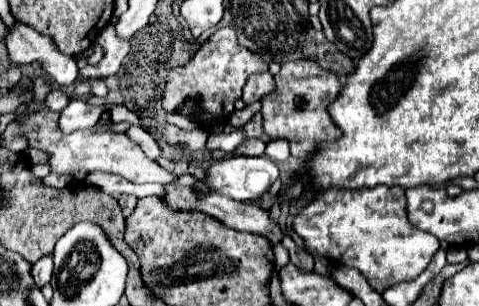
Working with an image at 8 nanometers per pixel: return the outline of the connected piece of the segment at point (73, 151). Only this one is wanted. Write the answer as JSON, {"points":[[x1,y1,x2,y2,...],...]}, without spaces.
{"points":[[29,104,27,110,33,110,31,116,19,116,19,120,23,122,23,132,29,138,29,146,31,148,39,148,43,152,51,154,51,168,55,174,71,174,77,170,83,172,111,172,111,174,119,174,131,182,159,182,159,184,167,184,173,182,175,176,169,174,167,170,163,170,155,160,147,158,143,154,143,150,131,142,125,134,117,134,111,130,83,130,83,132,75,132,75,134,67,134,63,136,57,128,57,120,59,120,59,112,49,112,45,110,45,106,35,106]]}

